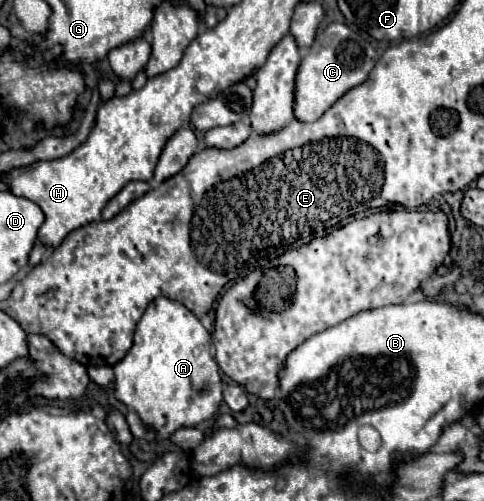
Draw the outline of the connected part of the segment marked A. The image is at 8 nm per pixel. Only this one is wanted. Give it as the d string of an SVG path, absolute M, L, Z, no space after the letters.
M164 296L150 302L144 316L140 318L134 334L134 344L130 352L114 366L116 374L116 398L126 406L134 408L138 416L156 430L158 438L168 438L174 430L182 426L198 426L212 418L222 402L222 378L216 360L210 354L212 338L210 332L200 324L200 320L186 310L184 304L168 300Z

